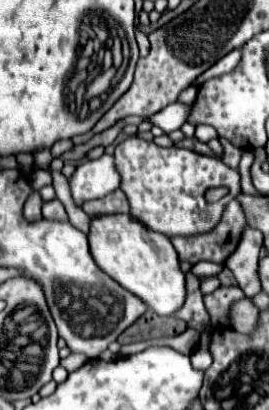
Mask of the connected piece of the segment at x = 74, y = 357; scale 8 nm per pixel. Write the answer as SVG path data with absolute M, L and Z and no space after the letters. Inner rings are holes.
M70 354L67 358L62 359L60 364L70 373L79 369L88 361L87 357L82 354Z

